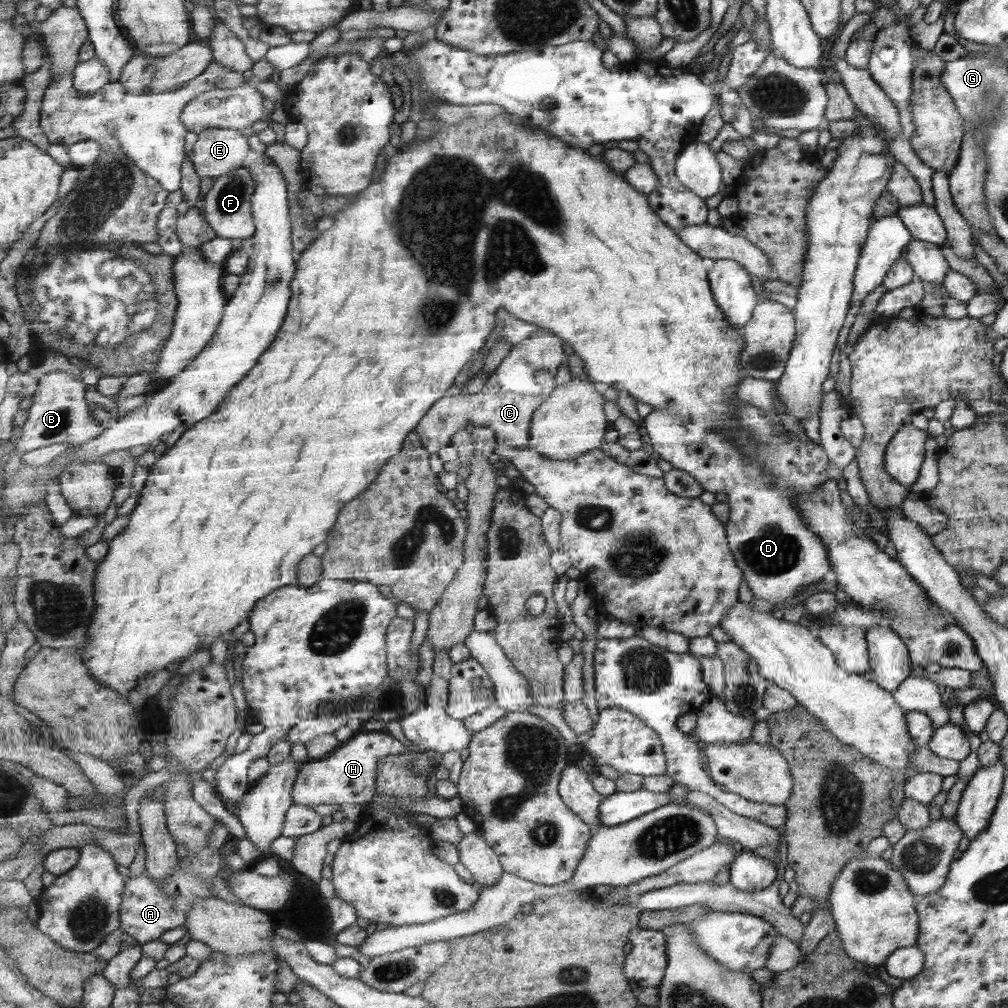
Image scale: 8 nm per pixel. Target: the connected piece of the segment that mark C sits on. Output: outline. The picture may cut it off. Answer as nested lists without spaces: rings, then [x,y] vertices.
[[[548,329],[538,330],[531,338],[514,345],[512,353],[505,358],[491,375],[483,389],[477,393],[459,393],[455,396],[444,396],[438,401],[415,432],[419,434],[425,450],[439,453],[451,446],[453,436],[463,428],[471,425],[474,428],[491,428],[495,432],[498,444],[511,448],[525,448],[531,443],[531,426],[536,411],[558,387],[555,374],[561,364],[566,363],[567,356],[564,341]]]

